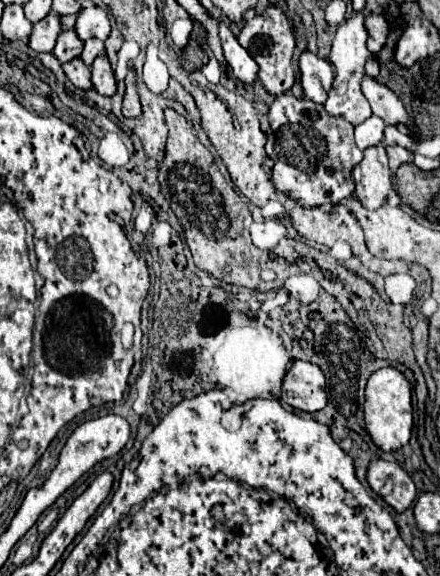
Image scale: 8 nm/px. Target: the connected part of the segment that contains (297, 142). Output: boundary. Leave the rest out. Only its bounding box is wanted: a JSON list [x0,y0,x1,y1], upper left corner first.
[268,94,360,206]

